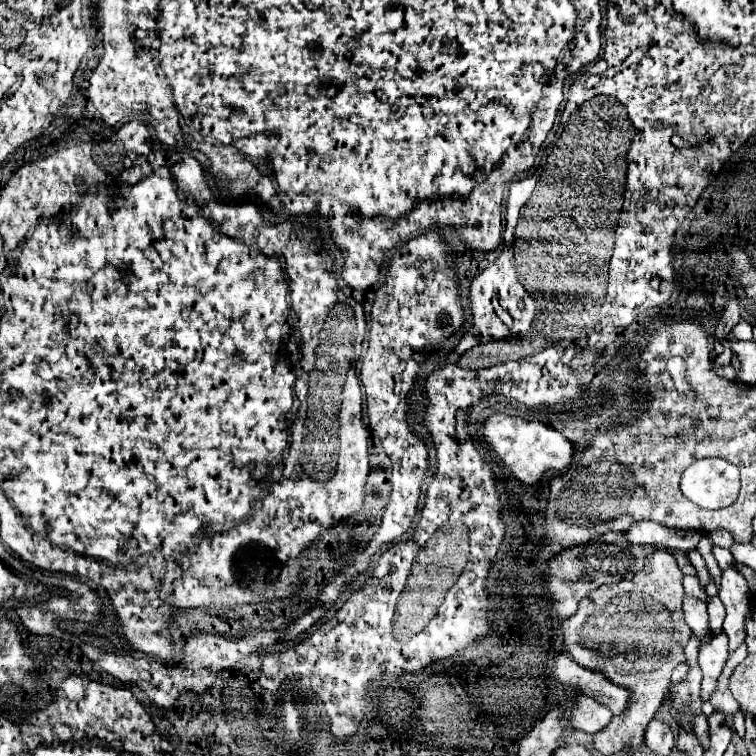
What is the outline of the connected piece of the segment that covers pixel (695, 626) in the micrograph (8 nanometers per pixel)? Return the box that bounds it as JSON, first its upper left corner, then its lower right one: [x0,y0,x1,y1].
[684,596,712,644]

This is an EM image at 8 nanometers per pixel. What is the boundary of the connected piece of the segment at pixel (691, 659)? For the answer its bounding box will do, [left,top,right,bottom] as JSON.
[668,636,710,750]

